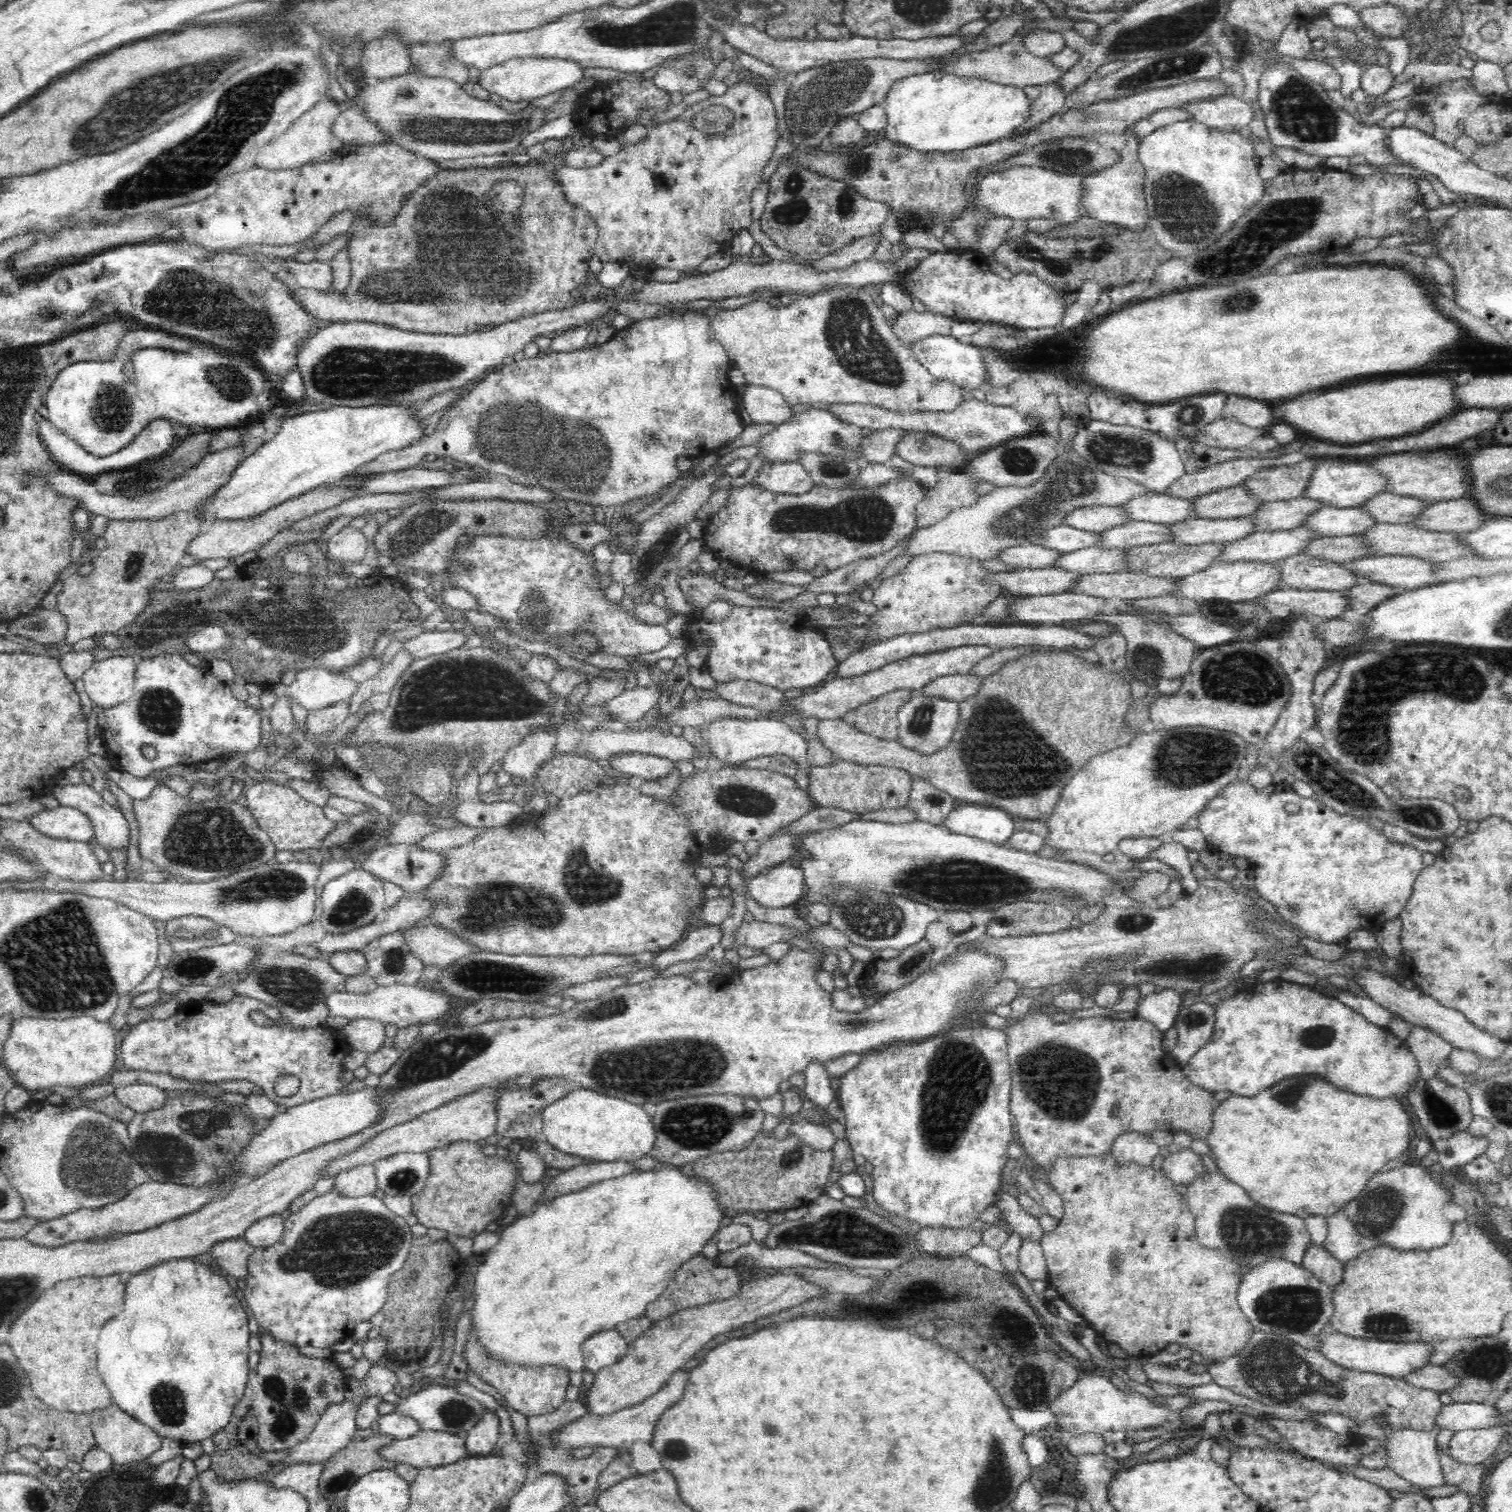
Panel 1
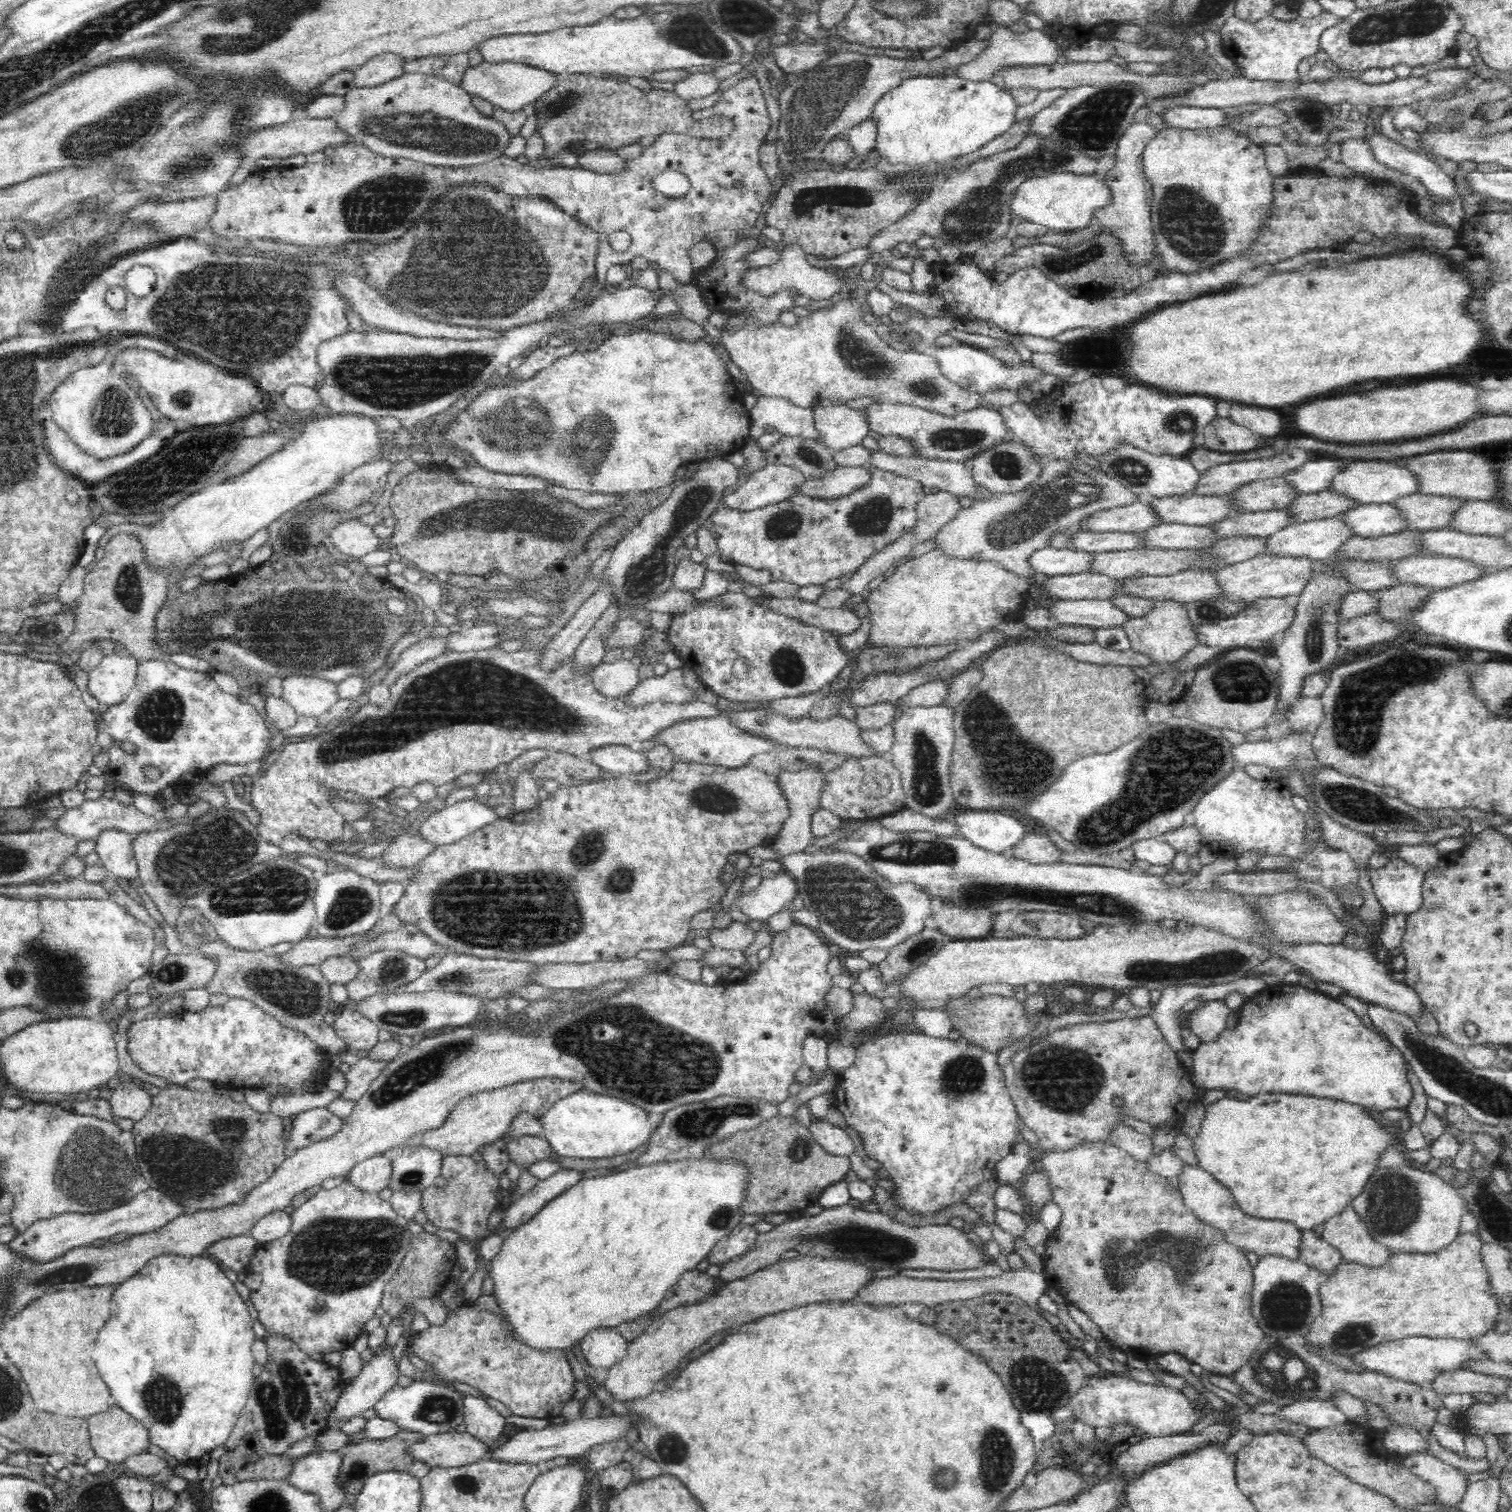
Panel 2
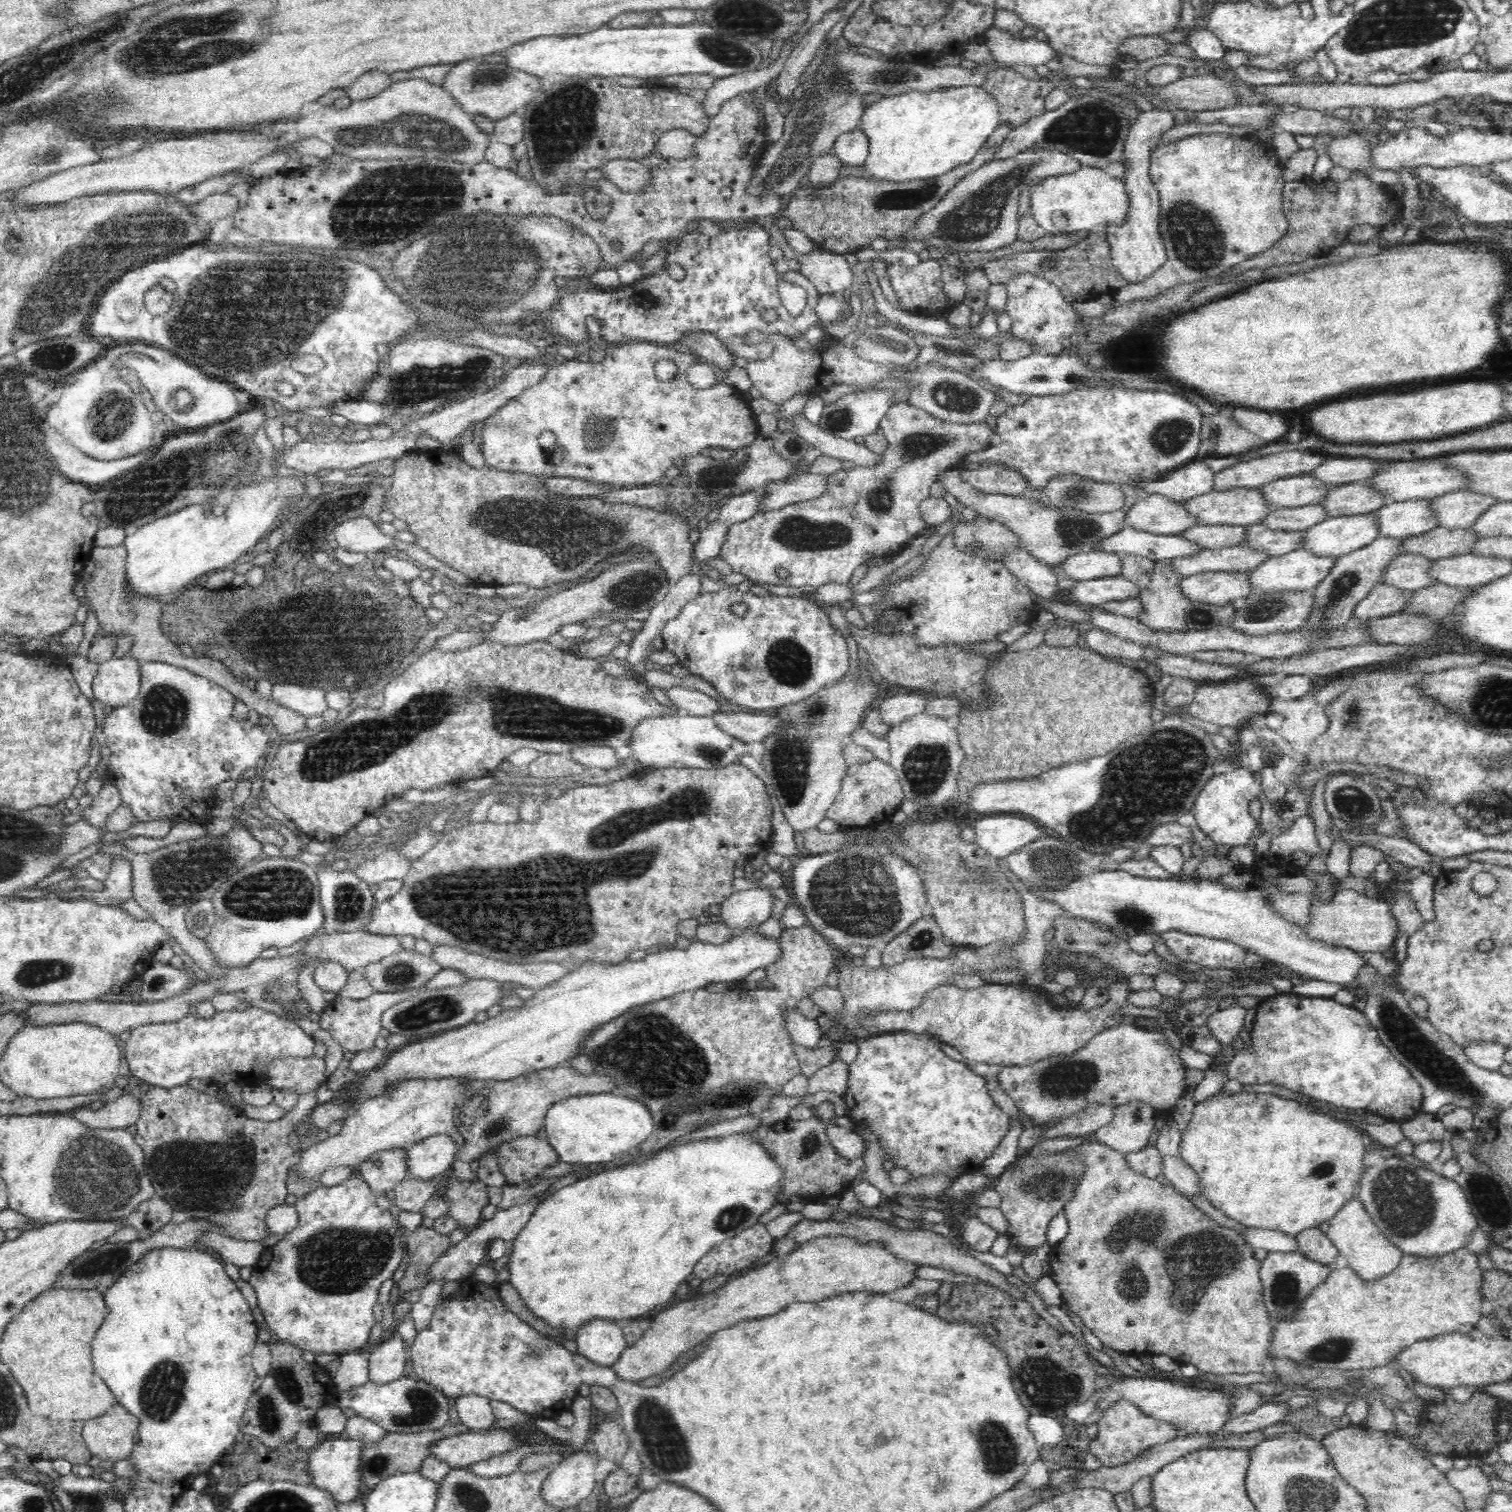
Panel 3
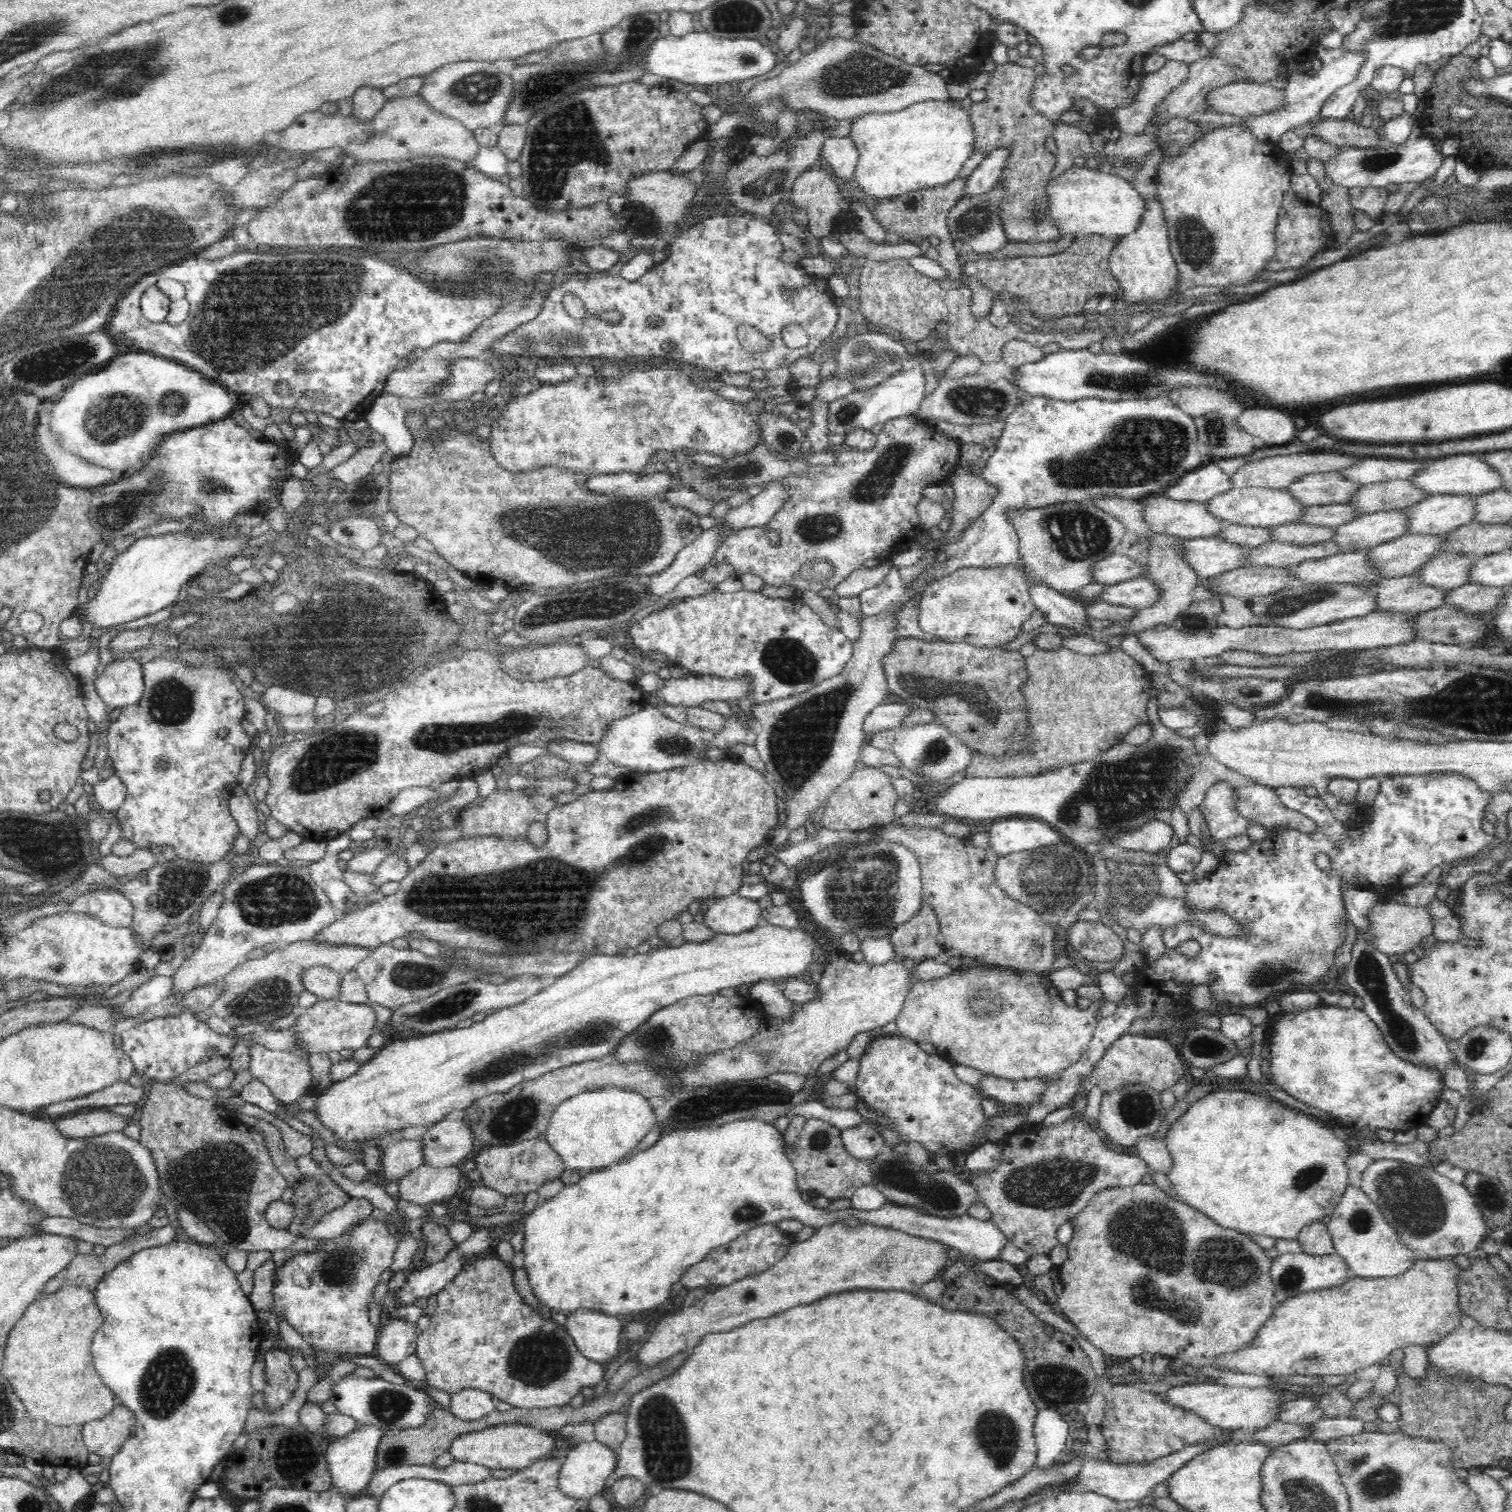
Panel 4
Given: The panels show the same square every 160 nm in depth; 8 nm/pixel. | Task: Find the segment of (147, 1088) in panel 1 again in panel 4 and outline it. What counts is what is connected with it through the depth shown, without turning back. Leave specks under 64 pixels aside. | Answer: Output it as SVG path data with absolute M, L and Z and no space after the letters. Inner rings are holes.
M94 1109L85 1113L70 1114L52 1118L52 1124L60 1134L70 1139L82 1139L91 1136L120 1132L128 1126L130 1118L104 1109Z

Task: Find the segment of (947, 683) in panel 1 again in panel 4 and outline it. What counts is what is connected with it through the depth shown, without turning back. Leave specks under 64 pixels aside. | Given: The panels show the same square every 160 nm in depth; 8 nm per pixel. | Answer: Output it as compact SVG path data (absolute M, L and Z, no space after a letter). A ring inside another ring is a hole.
M882 703L868 713L863 724L866 734L874 734L884 730L898 730L902 720L910 714L910 708L902 703Z

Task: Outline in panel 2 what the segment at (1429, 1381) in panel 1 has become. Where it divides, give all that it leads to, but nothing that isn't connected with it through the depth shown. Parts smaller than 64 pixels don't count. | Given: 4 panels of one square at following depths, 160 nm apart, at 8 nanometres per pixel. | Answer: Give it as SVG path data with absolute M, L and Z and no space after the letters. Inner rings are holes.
M1458 1369L1443 1372L1436 1376L1425 1388L1434 1389L1439 1395L1472 1394L1473 1392L1492 1393L1496 1398L1503 1398L1509 1385L1509 1379L1474 1372L1471 1369Z

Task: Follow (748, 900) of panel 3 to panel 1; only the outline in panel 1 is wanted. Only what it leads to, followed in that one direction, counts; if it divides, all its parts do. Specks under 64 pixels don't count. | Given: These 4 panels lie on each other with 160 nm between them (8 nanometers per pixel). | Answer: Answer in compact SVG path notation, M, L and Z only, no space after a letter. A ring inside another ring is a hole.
M784 861L768 869L768 874L756 876L747 882L749 896L766 908L802 904L807 893L801 868Z

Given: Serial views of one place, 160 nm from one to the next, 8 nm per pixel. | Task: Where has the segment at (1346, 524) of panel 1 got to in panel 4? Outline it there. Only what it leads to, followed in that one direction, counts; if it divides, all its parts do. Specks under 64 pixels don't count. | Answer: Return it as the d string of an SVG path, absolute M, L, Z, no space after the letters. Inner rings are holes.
M1438 494L1428 495L1419 503L1407 506L1401 510L1410 516L1410 534L1445 534L1463 524L1472 522L1475 518L1475 495L1472 494Z

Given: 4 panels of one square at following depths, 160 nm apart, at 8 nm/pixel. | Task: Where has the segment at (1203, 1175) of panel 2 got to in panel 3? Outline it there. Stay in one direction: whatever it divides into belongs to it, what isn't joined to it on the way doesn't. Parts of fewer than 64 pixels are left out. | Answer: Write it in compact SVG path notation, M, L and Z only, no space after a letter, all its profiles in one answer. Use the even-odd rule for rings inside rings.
M1161 1156L1161 1171L1171 1185L1185 1197L1202 1198L1200 1183L1197 1182L1196 1171L1180 1156ZM1250 1227L1244 1230L1244 1241L1252 1249L1264 1249L1270 1252L1292 1253L1297 1252L1297 1241L1295 1237L1289 1236L1282 1231L1260 1230Z

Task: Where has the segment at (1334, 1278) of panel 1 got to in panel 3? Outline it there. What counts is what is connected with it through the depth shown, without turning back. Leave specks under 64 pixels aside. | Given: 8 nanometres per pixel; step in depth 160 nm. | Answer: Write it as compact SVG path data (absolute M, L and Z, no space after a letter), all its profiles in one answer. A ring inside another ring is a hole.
M1323 1226L1308 1228L1299 1232L1295 1237L1297 1241L1297 1252L1310 1260L1320 1264L1331 1265L1339 1251L1336 1246L1326 1237Z

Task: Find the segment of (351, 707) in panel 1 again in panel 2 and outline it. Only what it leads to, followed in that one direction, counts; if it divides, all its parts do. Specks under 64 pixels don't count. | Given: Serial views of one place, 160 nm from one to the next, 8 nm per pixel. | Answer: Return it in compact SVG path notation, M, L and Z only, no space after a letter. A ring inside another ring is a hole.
M447 636L428 638L428 640L422 640L418 644L413 644L402 652L400 660L394 663L394 666L385 674L381 682L391 686L398 677L404 676L405 673L410 672L418 664L422 664L422 662L426 662L448 651L450 650L447 650Z

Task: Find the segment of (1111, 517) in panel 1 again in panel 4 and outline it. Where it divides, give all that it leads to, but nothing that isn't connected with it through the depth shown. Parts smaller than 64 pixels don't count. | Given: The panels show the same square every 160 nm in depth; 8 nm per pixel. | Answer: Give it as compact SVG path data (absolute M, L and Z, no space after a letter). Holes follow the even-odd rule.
M1168 496L1150 497L1144 501L1143 517L1149 532L1167 534L1176 539L1212 538L1225 529L1229 524L1212 516L1205 507L1205 503L1196 501L1177 501Z

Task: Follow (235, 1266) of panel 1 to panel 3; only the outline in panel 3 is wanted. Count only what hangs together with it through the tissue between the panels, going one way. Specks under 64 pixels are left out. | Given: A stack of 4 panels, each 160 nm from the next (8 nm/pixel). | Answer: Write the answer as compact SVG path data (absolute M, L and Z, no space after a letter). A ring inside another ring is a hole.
M211 1231L200 1238L199 1246L203 1249L211 1248L213 1253L222 1258L228 1264L234 1264L240 1268L253 1267L261 1260L265 1250L261 1242L247 1242L225 1236L221 1232Z

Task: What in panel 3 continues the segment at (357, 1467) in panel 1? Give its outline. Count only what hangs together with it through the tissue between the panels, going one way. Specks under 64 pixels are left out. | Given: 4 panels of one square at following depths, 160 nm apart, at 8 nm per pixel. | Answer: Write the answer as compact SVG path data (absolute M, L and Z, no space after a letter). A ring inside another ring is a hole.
M462 1423L457 1425L446 1424L442 1428L426 1430L416 1434L388 1433L382 1440L365 1443L362 1452L362 1463L360 1463L360 1480L366 1488L374 1488L378 1481L388 1475L396 1473L407 1473L419 1470L424 1458L429 1455L429 1448L437 1440L465 1433L469 1428Z

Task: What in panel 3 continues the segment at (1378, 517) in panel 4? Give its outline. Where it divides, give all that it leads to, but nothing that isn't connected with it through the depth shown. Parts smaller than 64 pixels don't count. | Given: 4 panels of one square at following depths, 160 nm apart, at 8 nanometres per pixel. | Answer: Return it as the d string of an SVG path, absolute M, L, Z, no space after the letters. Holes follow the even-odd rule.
M1371 513L1328 517L1304 531L1300 549L1316 556L1342 556L1379 538L1378 517Z

